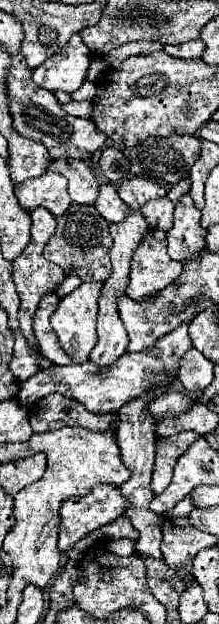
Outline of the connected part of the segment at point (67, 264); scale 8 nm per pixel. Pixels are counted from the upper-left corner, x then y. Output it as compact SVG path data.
M72 204L66 210L66 214L62 214L58 218L56 232L46 246L46 258L50 258L50 262L62 266L62 270L66 270L66 274L74 274L80 280L104 282L112 272L112 264L110 264L112 238L110 238L108 226L110 224L98 214L98 210L94 206Z

